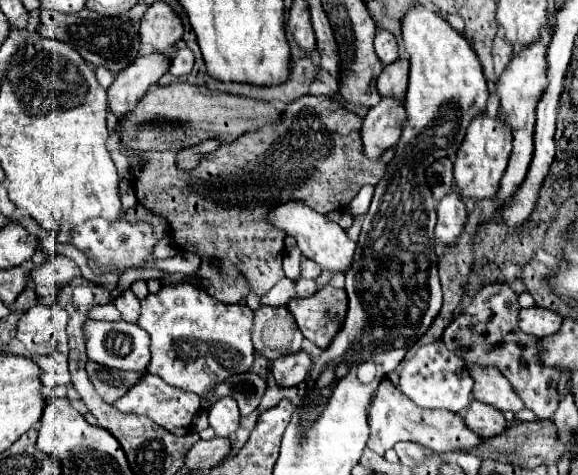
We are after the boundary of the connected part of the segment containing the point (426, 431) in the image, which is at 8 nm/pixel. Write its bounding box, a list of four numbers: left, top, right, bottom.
[368,379,484,455]

